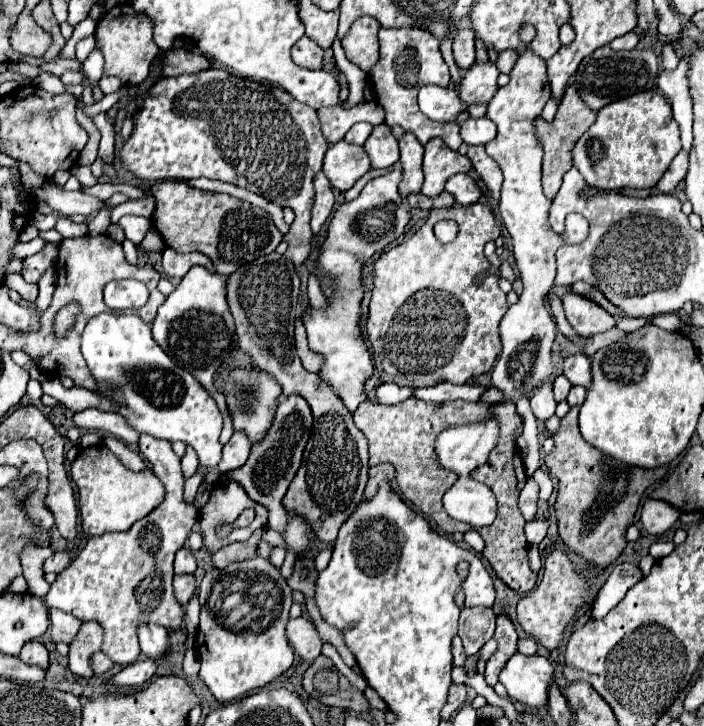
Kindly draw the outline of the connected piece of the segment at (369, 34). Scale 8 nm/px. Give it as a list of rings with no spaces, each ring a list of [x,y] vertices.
[[[364,16],[354,22],[350,32],[342,40],[342,48],[346,52],[346,58],[366,74],[376,66],[376,62],[380,58],[378,30],[380,30],[378,20]]]

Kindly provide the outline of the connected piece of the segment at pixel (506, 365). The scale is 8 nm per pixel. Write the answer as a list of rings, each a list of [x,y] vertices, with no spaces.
[[[526,50],[518,56],[510,82],[502,86],[494,100],[488,104],[486,116],[496,122],[498,136],[486,144],[488,156],[492,156],[504,174],[504,190],[500,198],[500,216],[506,230],[512,236],[512,248],[524,292],[520,300],[508,308],[500,322],[502,354],[492,368],[492,386],[504,394],[502,402],[516,404],[518,398],[530,398],[532,392],[552,376],[552,342],[556,334],[556,322],[546,304],[546,296],[556,276],[556,250],[562,246],[560,236],[548,224],[550,200],[542,192],[542,156],[544,150],[536,140],[534,120],[540,116],[544,104],[550,100],[550,84],[546,80],[546,64],[540,56]]]

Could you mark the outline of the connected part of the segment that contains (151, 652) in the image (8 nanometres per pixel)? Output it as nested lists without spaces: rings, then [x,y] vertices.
[[[142,624],[138,628],[138,638],[140,638],[140,648],[142,652],[152,658],[152,660],[162,660],[170,652],[170,634],[166,628],[156,626],[156,624]]]

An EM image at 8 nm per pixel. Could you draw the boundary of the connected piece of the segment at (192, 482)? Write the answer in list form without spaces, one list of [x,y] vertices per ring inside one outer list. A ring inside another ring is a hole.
[[[201,466],[197,468],[196,473],[187,479],[184,484],[184,500],[187,503],[192,503],[195,500],[196,493],[203,479],[200,474]]]

